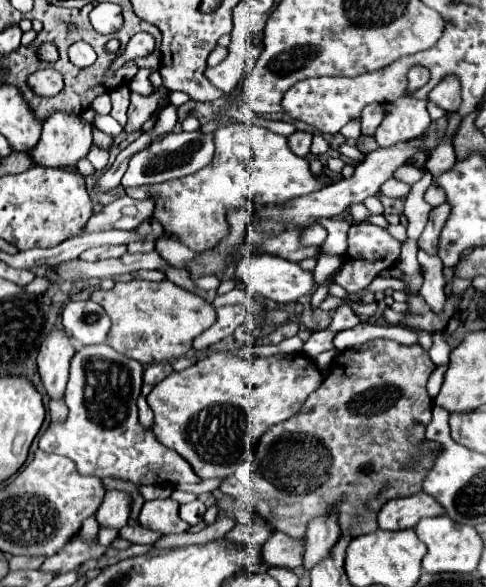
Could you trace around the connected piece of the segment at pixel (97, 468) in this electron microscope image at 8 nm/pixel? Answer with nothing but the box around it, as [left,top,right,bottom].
[38,345,200,485]

